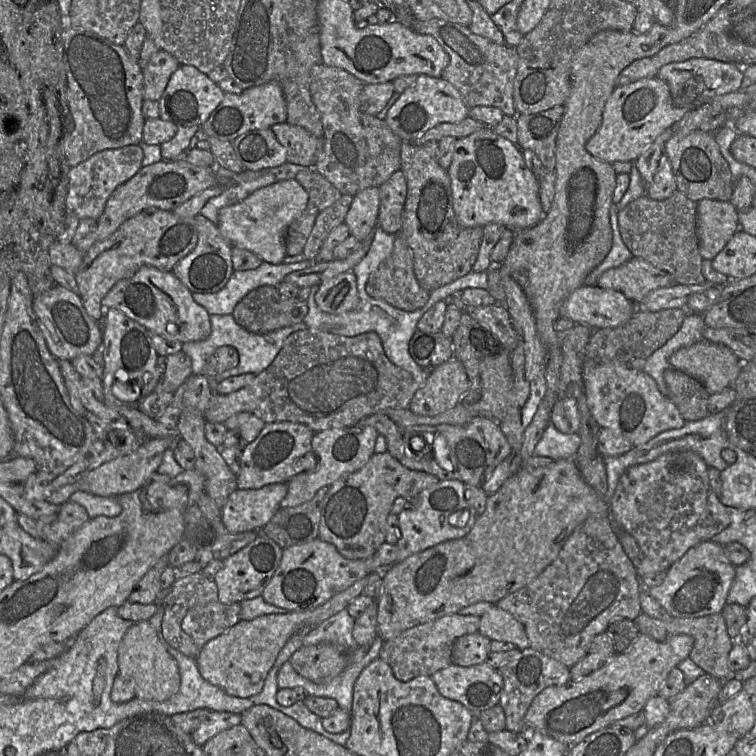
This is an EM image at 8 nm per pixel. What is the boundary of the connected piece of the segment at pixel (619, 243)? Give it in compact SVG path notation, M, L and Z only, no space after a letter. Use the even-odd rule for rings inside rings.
M613 201L610 207L610 223L613 231L612 248L605 259L588 274L585 279L585 284L587 285L596 285L599 277L605 271L619 267L634 257L622 240L618 224L617 207Z

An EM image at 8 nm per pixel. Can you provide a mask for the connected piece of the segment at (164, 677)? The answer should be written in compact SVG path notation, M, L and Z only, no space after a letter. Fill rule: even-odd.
M149 621L135 622L126 631L118 648L119 675L130 680L135 688L135 697L144 700L162 702L180 689L180 672L176 660L160 642L157 632Z

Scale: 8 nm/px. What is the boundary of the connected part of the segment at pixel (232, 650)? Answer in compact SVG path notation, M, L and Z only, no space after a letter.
M367 577L362 578L314 609L290 611L285 614L266 614L252 620L240 620L224 633L208 641L198 652L196 664L200 674L209 683L231 696L248 698L258 694L278 653L288 639L302 627L316 627L347 609L356 597L363 594L366 583Z

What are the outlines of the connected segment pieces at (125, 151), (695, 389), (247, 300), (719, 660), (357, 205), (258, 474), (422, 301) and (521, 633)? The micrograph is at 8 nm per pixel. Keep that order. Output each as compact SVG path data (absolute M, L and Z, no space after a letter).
M128 145L118 149L103 150L70 168L66 215L79 220L90 218L97 221L113 191L131 179L142 168L143 158L144 154L140 145Z
M673 367L663 375L669 389L668 398L686 422L704 419L709 414L707 402L711 394L700 381Z
M261 286L237 303L232 316L247 331L266 334L303 322L307 313L307 301L284 297L274 286Z
M641 612L635 618L634 623L637 626L639 633L650 636L657 641L665 641L672 636L680 634L691 636L694 639L694 645L689 654L689 658L697 666L720 681L727 681L734 674L729 667L729 653L734 642L737 640L733 640L728 635L726 623L721 613L697 618L672 617L669 621L662 621Z
M379 187L366 188L353 196L344 223L358 241L363 242L378 226L379 207Z
M301 423L265 424L258 437L242 450L237 489L260 489L268 484L287 483L295 475L314 470L318 460L311 445L314 434L308 426Z
M402 234L396 235L391 255L369 275L365 289L370 297L383 300L391 306L407 312L421 309L428 302L431 292L419 285L414 273L413 254Z
M496 605L480 616L478 632L491 641L511 643L519 650L530 647L523 624Z

